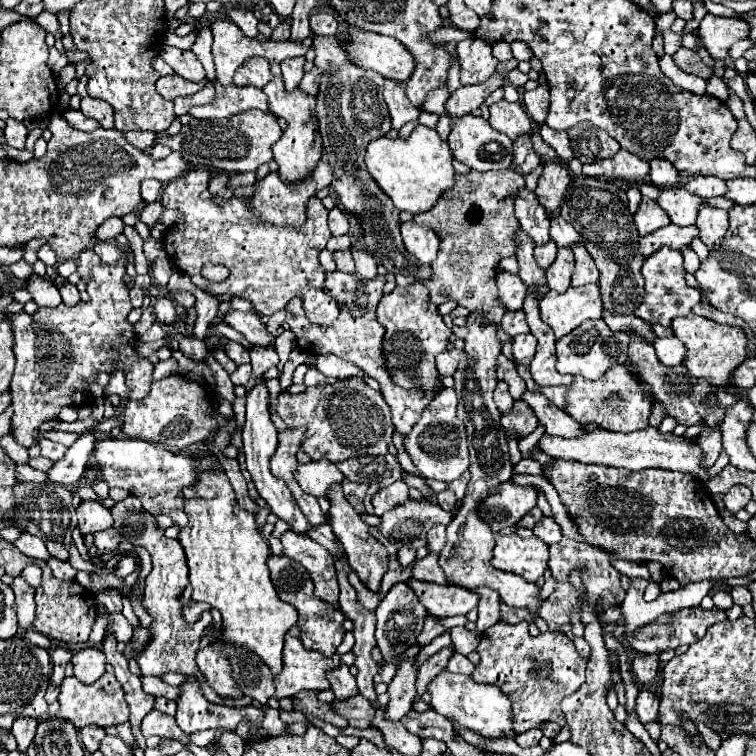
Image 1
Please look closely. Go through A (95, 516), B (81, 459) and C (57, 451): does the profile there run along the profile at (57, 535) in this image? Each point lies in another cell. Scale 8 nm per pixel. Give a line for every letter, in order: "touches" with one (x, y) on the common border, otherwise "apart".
A: touches (76, 515)
B: touches (60, 484)
C: apart

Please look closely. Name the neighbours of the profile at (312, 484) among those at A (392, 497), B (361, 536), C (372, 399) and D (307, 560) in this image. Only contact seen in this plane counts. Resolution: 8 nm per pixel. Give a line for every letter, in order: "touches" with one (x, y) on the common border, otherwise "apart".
A: apart
B: touches (331, 488)
C: touches (326, 459)
D: apart

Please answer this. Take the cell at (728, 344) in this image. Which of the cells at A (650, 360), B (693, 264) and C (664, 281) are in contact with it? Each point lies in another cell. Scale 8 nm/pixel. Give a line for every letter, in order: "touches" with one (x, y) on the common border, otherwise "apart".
A: touches (704, 379)
B: apart
C: touches (679, 316)

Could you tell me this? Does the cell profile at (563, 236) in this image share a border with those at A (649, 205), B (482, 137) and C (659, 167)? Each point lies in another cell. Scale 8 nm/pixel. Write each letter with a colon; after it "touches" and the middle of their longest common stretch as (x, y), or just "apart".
A: apart
B: apart
C: apart

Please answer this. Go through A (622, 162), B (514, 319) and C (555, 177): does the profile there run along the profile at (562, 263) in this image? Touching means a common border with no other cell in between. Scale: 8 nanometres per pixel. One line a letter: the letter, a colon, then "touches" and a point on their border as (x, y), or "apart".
A: apart
B: apart
C: apart

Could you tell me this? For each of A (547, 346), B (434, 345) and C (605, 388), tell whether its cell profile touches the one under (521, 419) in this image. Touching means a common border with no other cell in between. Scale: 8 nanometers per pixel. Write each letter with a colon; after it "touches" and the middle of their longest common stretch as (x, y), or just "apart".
A: apart
B: apart
C: apart

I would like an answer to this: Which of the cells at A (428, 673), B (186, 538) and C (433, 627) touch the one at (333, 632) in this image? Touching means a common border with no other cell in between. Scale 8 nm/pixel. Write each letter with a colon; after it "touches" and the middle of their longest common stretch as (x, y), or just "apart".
A: apart
B: touches (277, 592)
C: apart

